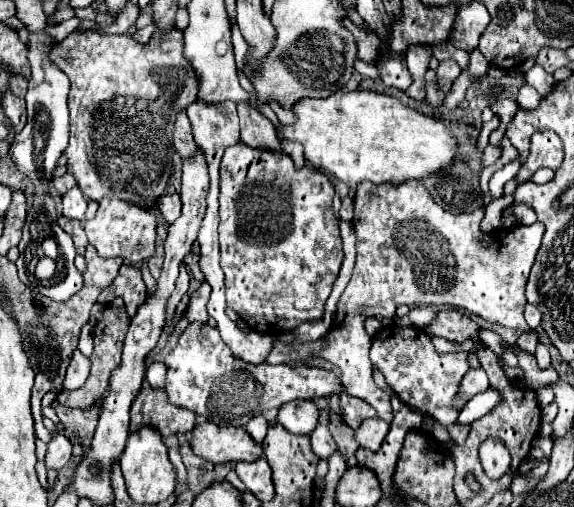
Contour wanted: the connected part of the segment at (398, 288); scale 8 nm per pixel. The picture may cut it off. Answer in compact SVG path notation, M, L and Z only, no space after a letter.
M408 180L404 184L358 184L352 220L358 238L356 266L352 272L352 280L340 296L332 332L328 332L330 344L326 350L320 352L320 356L340 368L340 378L346 394L366 400L378 412L378 418L386 422L393 420L393 410L390 406L390 396L384 390L380 390L372 378L372 362L369 358L372 338L364 329L364 320L368 316L394 318L396 308L400 304L406 304L410 308L434 304L464 308L470 314L476 314L488 322L498 322L506 328L520 328L524 332L530 330L524 320L524 284L528 282L528 272L532 270L532 262L536 260L536 252L540 250L544 226L540 226L540 222L534 222L530 226L516 224L508 232L504 228L498 228L494 232L482 232L482 218L484 206L476 208L476 212L450 214L444 212L438 204L430 204L430 194L420 180Z

